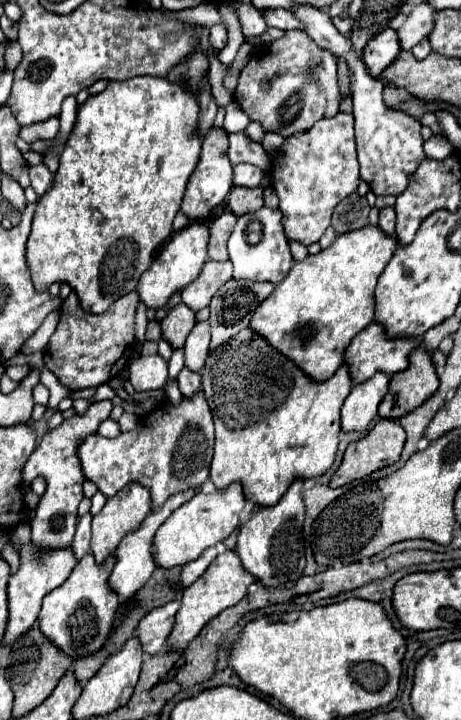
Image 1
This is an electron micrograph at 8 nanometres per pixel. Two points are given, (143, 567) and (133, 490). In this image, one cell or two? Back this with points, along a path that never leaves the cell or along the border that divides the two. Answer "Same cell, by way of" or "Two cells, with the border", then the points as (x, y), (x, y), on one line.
Two cells, with the border (114, 555), (121, 540), (127, 534), (135, 532), (139, 528), (140, 523), (152, 511)

